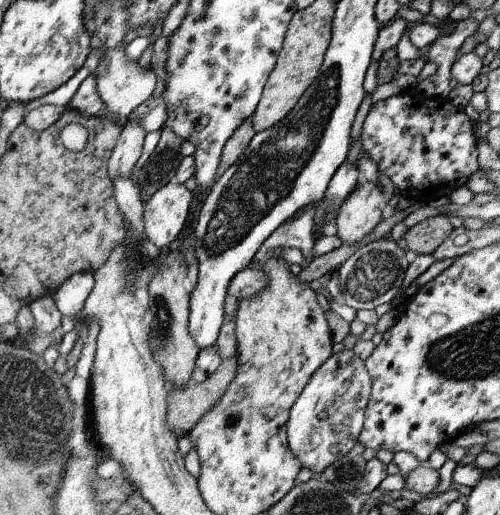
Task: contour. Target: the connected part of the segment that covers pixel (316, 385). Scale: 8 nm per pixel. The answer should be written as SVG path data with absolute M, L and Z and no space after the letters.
M351 347L332 353L312 376L296 399L287 420L287 436L292 452L302 465L318 476L336 459L348 454L358 442L366 422L367 404L371 400L371 375L365 362Z

